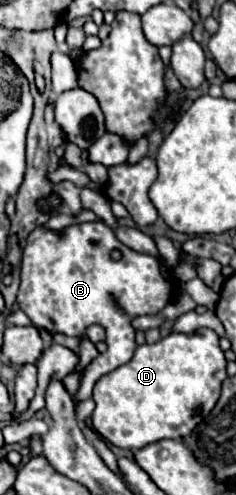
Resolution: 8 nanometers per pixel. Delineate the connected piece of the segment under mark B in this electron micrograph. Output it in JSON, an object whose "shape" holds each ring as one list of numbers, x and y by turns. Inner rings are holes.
{"shape":[[102,221,76,223,66,227,64,233,44,231,42,227,34,229,26,239,20,281,16,303,34,325,68,337,84,335,86,327,94,323,106,331,108,351,100,353,80,371,80,387,74,395,76,403,92,397,92,389,102,375,132,359,137,344,130,319,138,315,158,315,174,301,178,283,176,277,162,275,160,257,128,249],[112,249,122,251,120,261,110,259]]}

